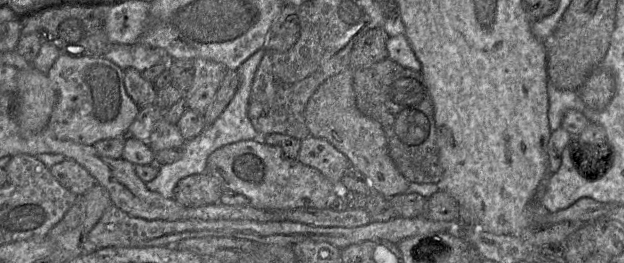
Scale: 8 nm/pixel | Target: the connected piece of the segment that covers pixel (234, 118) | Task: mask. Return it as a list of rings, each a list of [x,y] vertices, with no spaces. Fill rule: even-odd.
[[[265,49],[258,50],[239,67],[240,86],[222,114],[213,124],[206,126],[197,137],[184,142],[182,146],[183,155],[179,160],[159,166],[158,175],[146,183],[146,187],[150,191],[159,193],[164,198],[171,199],[174,197],[173,191],[178,181],[184,177],[206,171],[208,157],[214,151],[238,141],[260,139],[260,134],[254,128],[249,118],[248,108],[253,80],[265,51]]]

